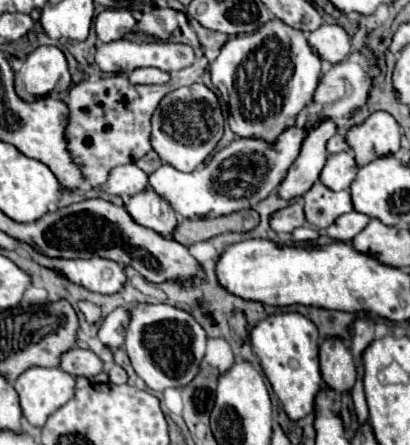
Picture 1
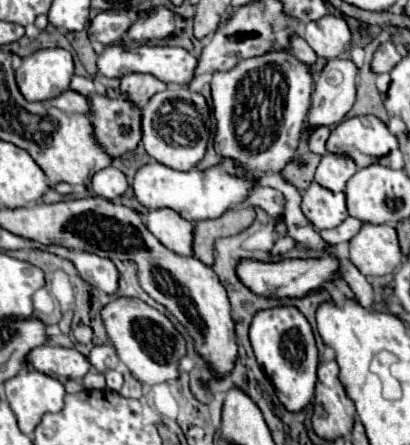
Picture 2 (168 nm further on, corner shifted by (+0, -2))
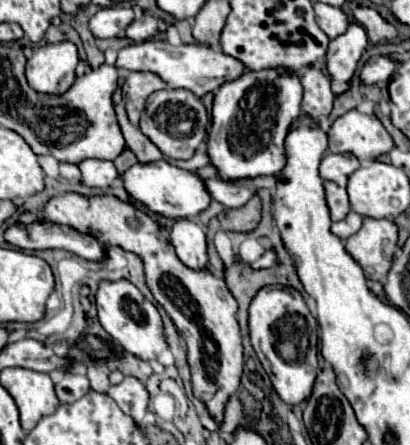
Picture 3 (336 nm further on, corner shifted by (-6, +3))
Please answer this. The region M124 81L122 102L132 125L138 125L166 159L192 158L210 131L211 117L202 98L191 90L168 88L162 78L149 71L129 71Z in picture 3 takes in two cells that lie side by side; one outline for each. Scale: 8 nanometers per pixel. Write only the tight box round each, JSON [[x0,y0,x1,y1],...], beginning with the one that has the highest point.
[[123,71,168,125],[138,89,210,160]]

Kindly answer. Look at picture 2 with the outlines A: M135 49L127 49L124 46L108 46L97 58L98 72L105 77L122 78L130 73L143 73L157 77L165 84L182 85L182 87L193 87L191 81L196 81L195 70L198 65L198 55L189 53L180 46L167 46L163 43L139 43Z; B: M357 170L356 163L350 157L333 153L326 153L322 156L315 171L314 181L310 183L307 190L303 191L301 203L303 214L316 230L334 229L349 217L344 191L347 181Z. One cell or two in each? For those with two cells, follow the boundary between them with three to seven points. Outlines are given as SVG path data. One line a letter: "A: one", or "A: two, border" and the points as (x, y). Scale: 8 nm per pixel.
A: one
B: two, border (314, 180), (330, 190), (343, 192)

